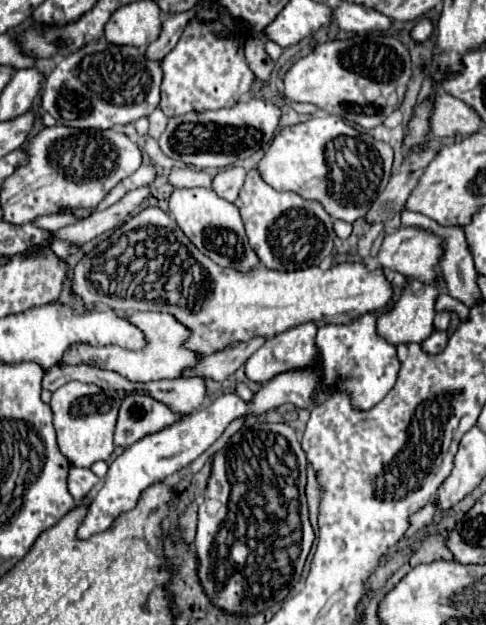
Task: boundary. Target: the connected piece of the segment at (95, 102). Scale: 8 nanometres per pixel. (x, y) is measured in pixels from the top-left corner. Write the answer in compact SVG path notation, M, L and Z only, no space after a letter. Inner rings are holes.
M106 40L90 42L66 56L44 82L42 110L58 124L72 128L112 128L150 116L160 104L162 62L148 60L142 48L114 46Z

